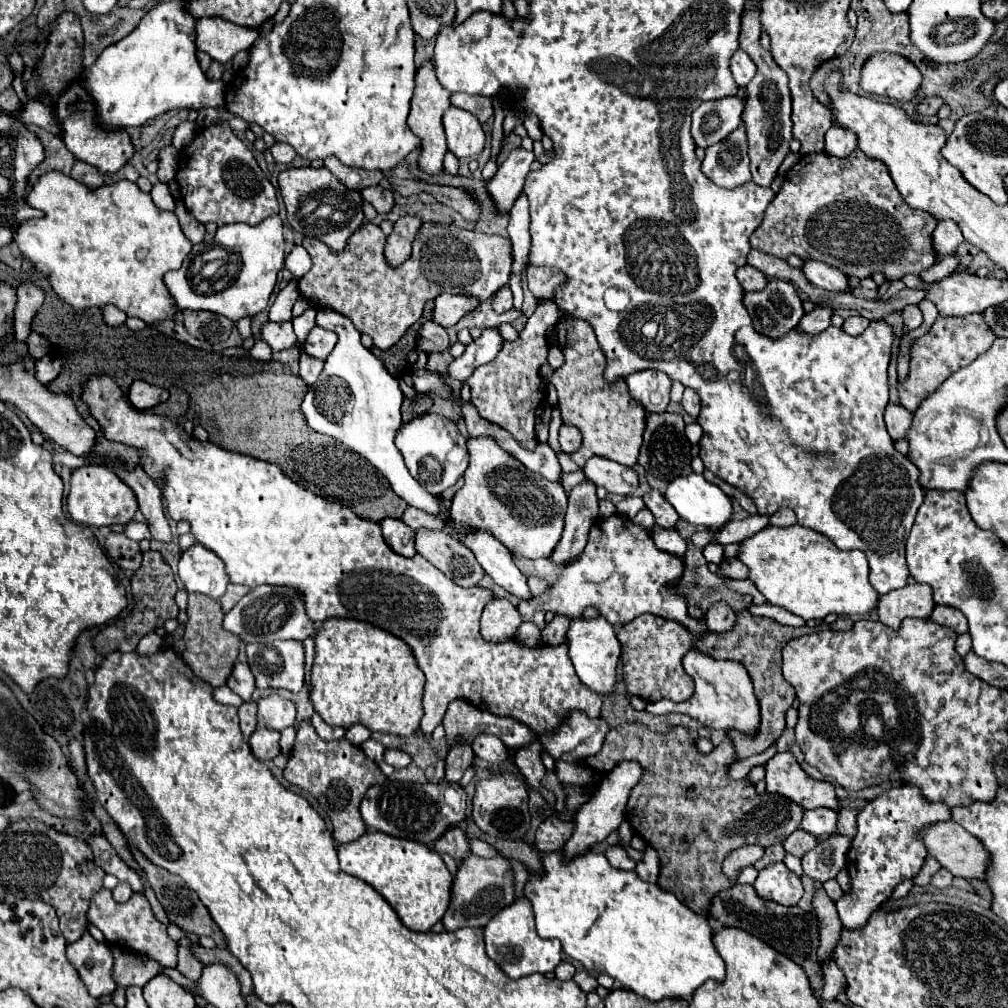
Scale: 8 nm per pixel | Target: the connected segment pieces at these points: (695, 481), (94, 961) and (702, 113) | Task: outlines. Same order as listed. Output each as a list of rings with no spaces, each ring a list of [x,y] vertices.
[[[698,473],[672,479],[664,497],[678,515],[692,525],[724,527],[732,515],[728,495]]]
[[[84,933],[76,943],[68,943],[66,955],[78,969],[80,979],[92,997],[98,999],[116,991],[118,985],[112,979],[114,957],[106,943],[100,943],[90,933]]]
[[[724,97],[702,103],[692,115],[692,137],[698,147],[706,149],[730,135],[742,121],[744,101],[740,97]]]

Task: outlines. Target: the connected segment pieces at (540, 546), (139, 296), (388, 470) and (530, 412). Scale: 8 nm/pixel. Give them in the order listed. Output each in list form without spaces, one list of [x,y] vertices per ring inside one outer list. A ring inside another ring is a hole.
[[[470,437],[468,453],[470,465],[464,473],[464,487],[456,491],[450,507],[452,525],[456,529],[488,531],[514,555],[526,559],[550,557],[564,531],[564,487],[528,471],[522,463],[516,463],[512,455],[504,455],[492,439]]]
[[[58,171],[42,175],[26,201],[32,207],[42,209],[46,215],[44,219],[30,219],[20,225],[14,235],[14,243],[22,249],[22,255],[50,279],[58,297],[68,301],[74,309],[102,307],[108,303],[118,305],[118,309],[122,309],[128,317],[138,317],[144,323],[174,319],[176,307],[168,289],[164,289],[162,277],[166,271],[178,269],[192,249],[192,243],[182,233],[174,211],[158,209],[152,203],[152,197],[140,191],[132,181],[118,181],[90,189]],[[140,249],[144,249],[144,255],[138,255]]]
[[[316,307],[316,325],[336,333],[338,341],[328,355],[318,381],[310,385],[302,401],[302,411],[308,419],[308,425],[318,433],[342,441],[352,451],[366,457],[390,481],[394,493],[408,505],[436,515],[438,497],[424,491],[424,487],[412,479],[404,467],[400,451],[394,445],[396,431],[400,429],[400,407],[404,401],[398,381],[388,373],[386,365],[360,343],[360,331],[348,317],[330,307]]]
[[[544,301],[536,307],[534,315],[518,333],[516,341],[504,341],[500,353],[494,361],[478,367],[468,377],[468,387],[472,393],[472,405],[476,407],[478,415],[514,435],[514,439],[524,445],[526,449],[532,449],[538,445],[536,441],[536,409],[540,403],[546,401],[546,381],[540,377],[540,367],[546,363],[548,355],[548,337],[546,329],[554,325],[558,319],[558,309],[552,301]]]

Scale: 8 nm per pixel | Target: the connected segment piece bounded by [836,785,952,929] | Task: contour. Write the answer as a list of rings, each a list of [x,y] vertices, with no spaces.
[[[914,785],[890,789],[866,803],[866,807],[858,813],[858,829],[848,851],[846,867],[850,875],[850,891],[836,901],[840,921],[848,929],[862,927],[872,911],[876,911],[890,899],[894,887],[900,881],[912,879],[920,871],[924,859],[928,857],[928,851],[926,845],[918,839],[918,831],[922,831],[930,823],[950,819],[952,813],[948,805],[926,801],[920,789]]]

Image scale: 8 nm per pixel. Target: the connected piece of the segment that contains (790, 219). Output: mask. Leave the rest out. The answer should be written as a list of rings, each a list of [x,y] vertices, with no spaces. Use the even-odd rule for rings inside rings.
[[[856,149],[852,155],[838,159],[828,153],[810,153],[788,171],[784,177],[780,193],[770,201],[764,211],[760,227],[750,235],[752,247],[760,251],[770,251],[780,259],[788,255],[798,255],[804,259],[820,259],[838,267],[848,277],[868,277],[874,271],[884,271],[890,281],[902,279],[902,275],[914,273],[920,275],[922,269],[928,269],[936,263],[936,249],[932,245],[932,233],[936,229],[936,219],[928,211],[918,211],[908,207],[896,189],[888,167],[880,159],[868,157],[864,151]]]

